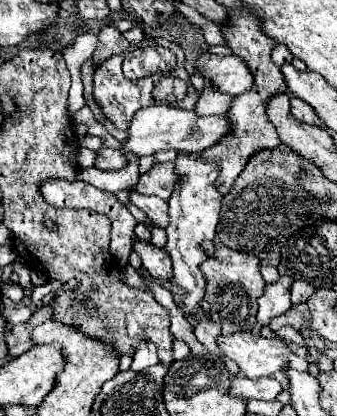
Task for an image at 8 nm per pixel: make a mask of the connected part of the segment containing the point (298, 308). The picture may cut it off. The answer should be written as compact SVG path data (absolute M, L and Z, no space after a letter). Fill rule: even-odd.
M296 303L296 305L290 307L290 311L282 313L282 317L278 315L278 319L272 319L272 321L270 321L270 329L276 331L276 329L280 329L280 327L284 327L284 325L292 325L292 327L296 327L296 329L302 329L302 327L306 325L306 319L308 319L306 315L308 315L306 303Z

